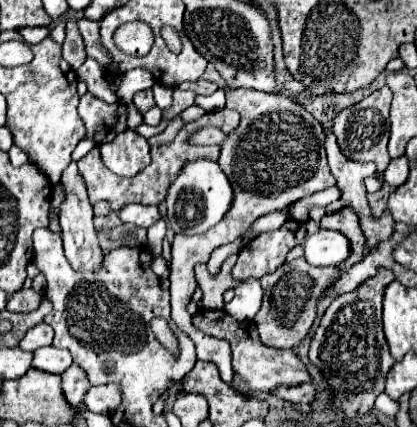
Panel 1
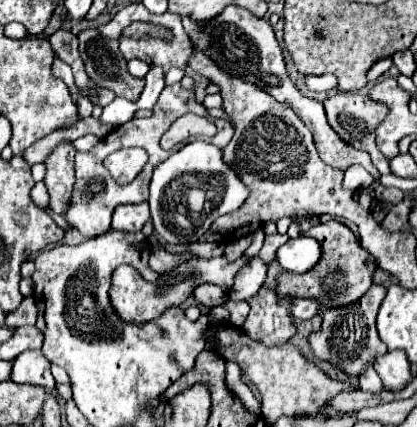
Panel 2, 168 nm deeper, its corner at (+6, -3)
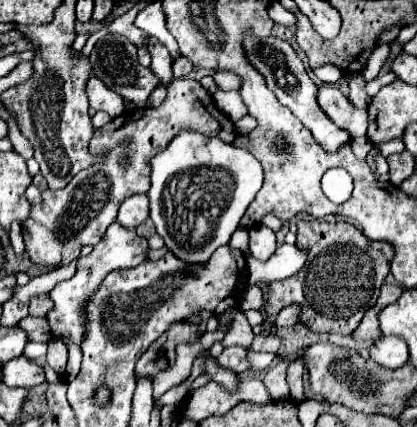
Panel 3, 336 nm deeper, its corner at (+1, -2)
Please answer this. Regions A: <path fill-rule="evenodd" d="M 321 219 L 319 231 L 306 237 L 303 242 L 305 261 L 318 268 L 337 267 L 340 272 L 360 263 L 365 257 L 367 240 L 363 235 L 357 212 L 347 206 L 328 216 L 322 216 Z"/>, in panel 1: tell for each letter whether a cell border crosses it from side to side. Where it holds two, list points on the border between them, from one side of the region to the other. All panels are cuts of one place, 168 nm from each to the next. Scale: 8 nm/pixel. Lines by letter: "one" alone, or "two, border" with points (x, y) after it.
A: two, border (320, 228), (341, 232), (347, 240), (348, 254), (346, 259), (336, 266)

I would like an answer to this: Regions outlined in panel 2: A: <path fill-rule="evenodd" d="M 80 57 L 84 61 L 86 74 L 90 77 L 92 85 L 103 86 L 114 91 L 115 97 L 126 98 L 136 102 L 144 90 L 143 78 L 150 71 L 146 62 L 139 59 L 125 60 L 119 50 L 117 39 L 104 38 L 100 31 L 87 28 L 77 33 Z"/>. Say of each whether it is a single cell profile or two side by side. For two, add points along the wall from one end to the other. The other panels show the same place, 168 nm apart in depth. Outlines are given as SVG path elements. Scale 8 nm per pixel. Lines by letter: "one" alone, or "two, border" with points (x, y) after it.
A: two, border (127, 61), (127, 71), (134, 77), (142, 79)

